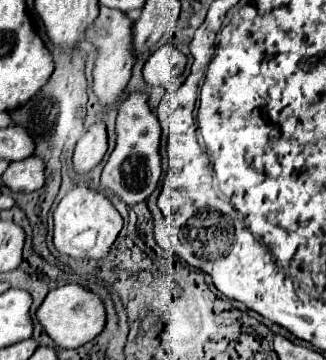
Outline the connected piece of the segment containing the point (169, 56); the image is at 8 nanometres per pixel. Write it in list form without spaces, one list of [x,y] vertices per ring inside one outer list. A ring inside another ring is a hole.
[[[172,44],[158,48],[144,64],[144,80],[150,86],[166,86],[170,82],[180,82],[186,68],[186,56]]]

